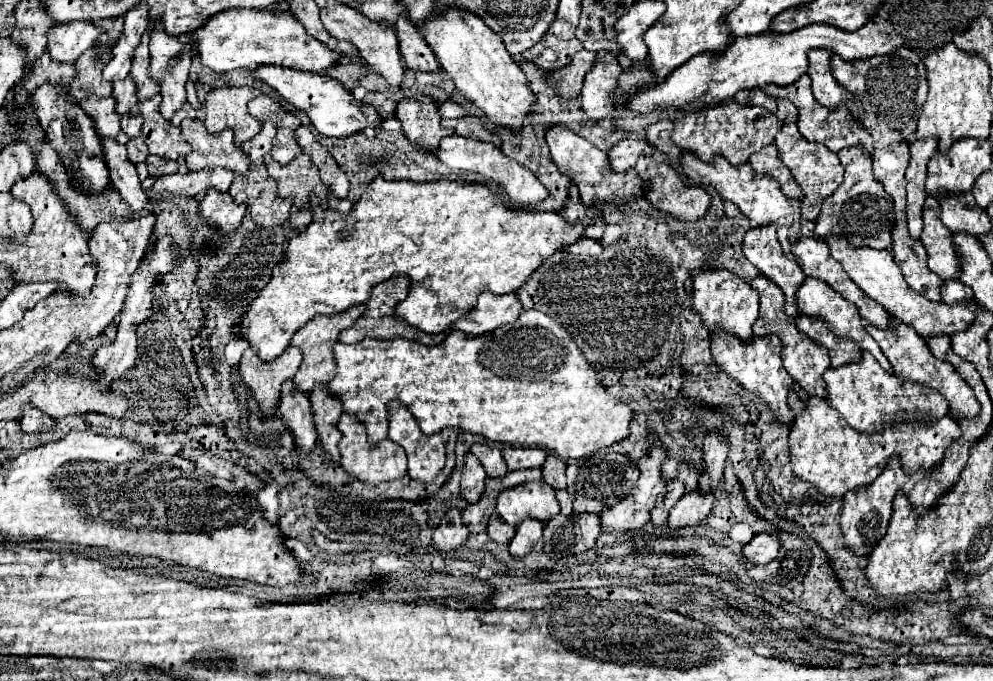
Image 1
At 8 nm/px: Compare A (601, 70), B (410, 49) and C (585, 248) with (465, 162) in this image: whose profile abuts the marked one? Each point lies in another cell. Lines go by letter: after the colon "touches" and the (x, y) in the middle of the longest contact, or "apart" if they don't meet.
A: apart
B: apart
C: apart

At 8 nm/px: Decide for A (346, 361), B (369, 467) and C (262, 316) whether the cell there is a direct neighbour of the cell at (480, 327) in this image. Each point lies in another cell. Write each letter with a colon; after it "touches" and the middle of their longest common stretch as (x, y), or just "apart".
A: touches (487, 332)
B: apart
C: touches (476, 302)

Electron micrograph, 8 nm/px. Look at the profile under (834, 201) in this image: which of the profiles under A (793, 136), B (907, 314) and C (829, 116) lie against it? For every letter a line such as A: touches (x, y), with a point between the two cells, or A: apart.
A: touches (836, 188)
B: touches (853, 245)
C: touches (858, 147)

